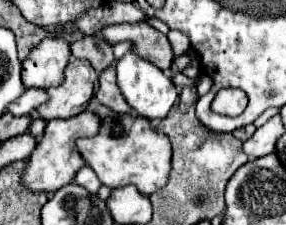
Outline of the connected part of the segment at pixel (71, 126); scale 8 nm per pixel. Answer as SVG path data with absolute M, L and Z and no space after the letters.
M83 112L79 116L73 116L69 120L51 120L45 126L43 138L37 142L35 150L27 158L27 166L21 176L21 186L25 186L29 192L55 192L61 186L69 184L75 176L75 172L85 164L81 154L75 148L75 140L83 136L95 136L99 130L99 118L93 112Z

